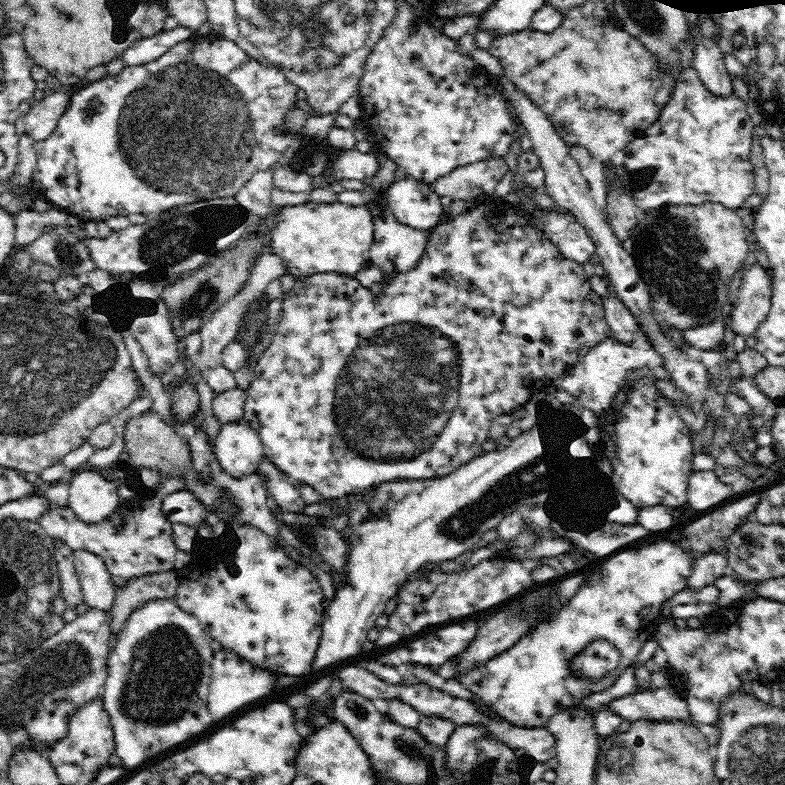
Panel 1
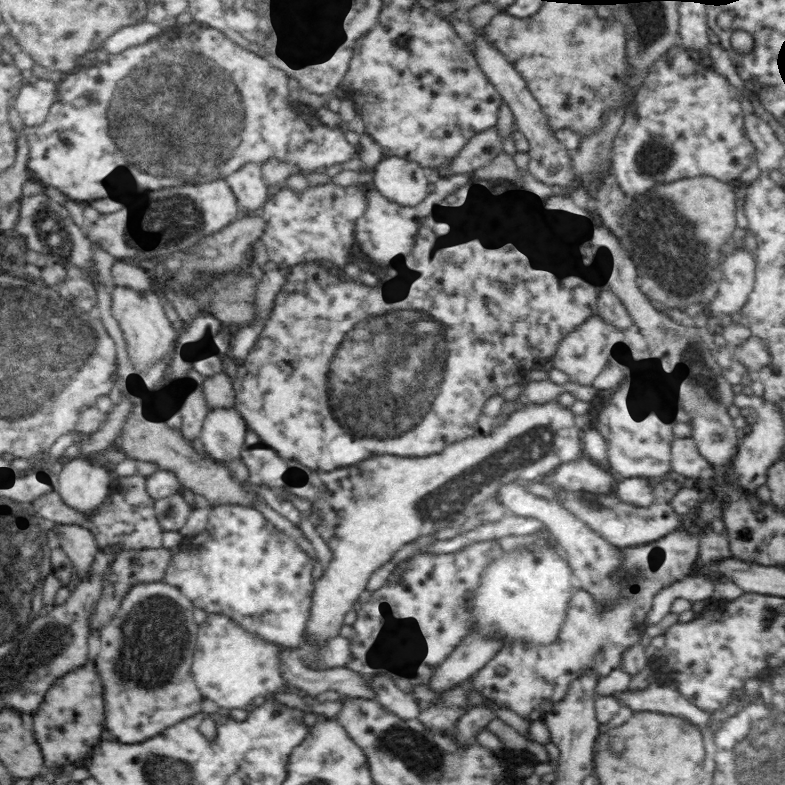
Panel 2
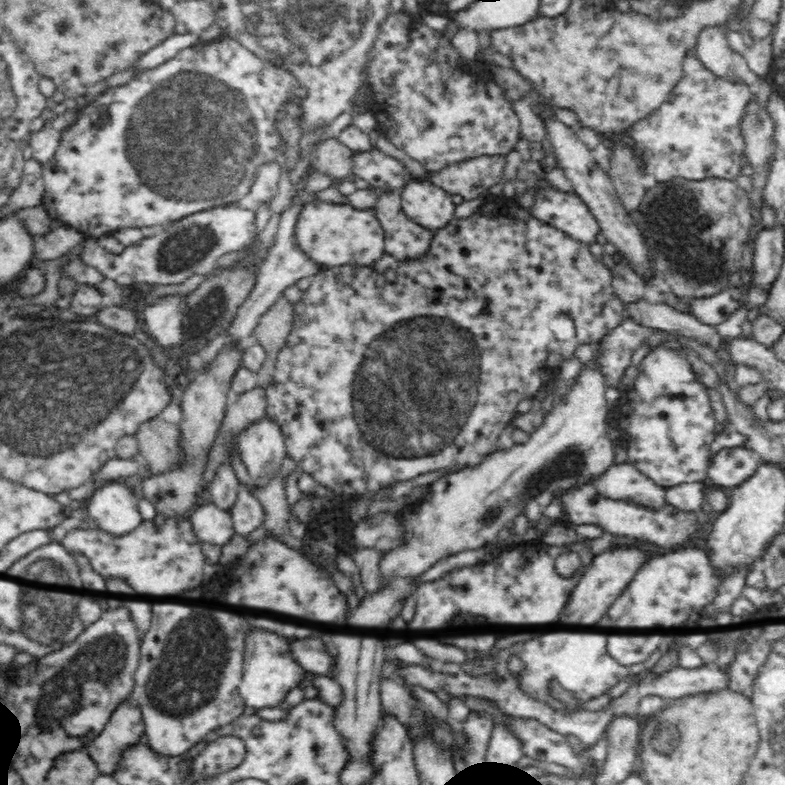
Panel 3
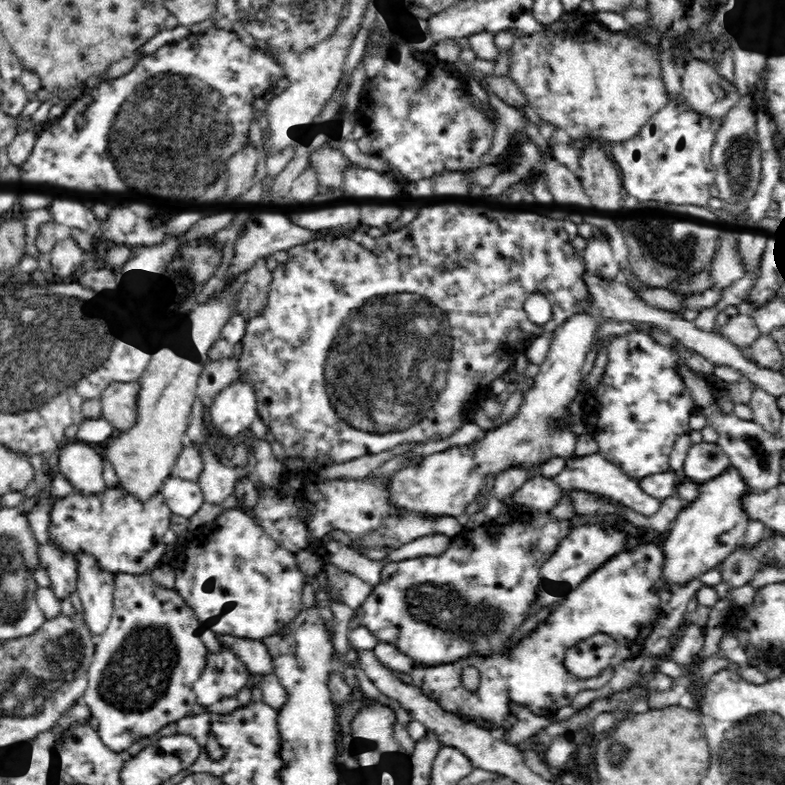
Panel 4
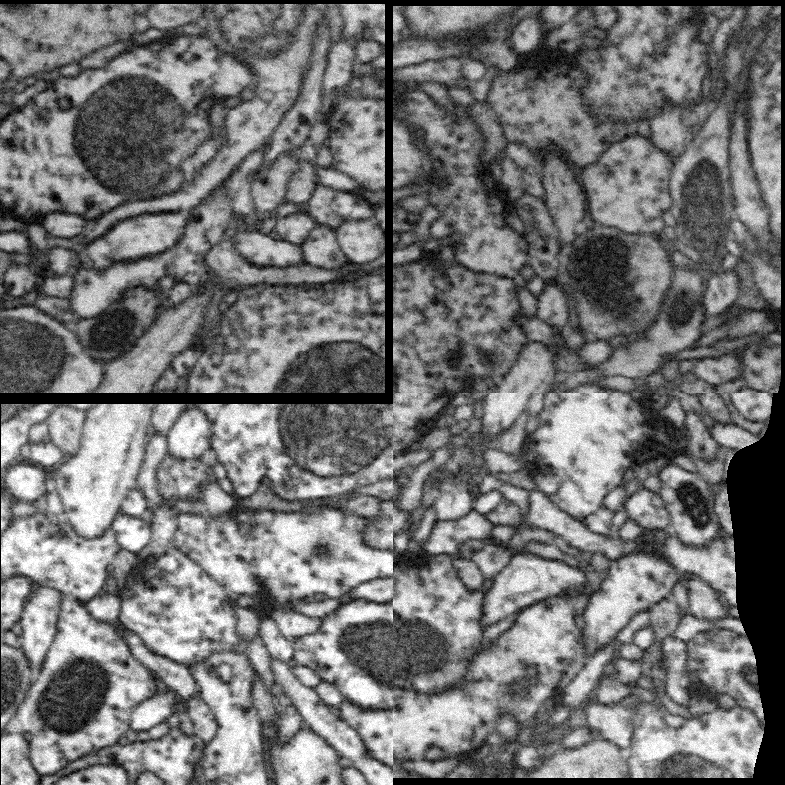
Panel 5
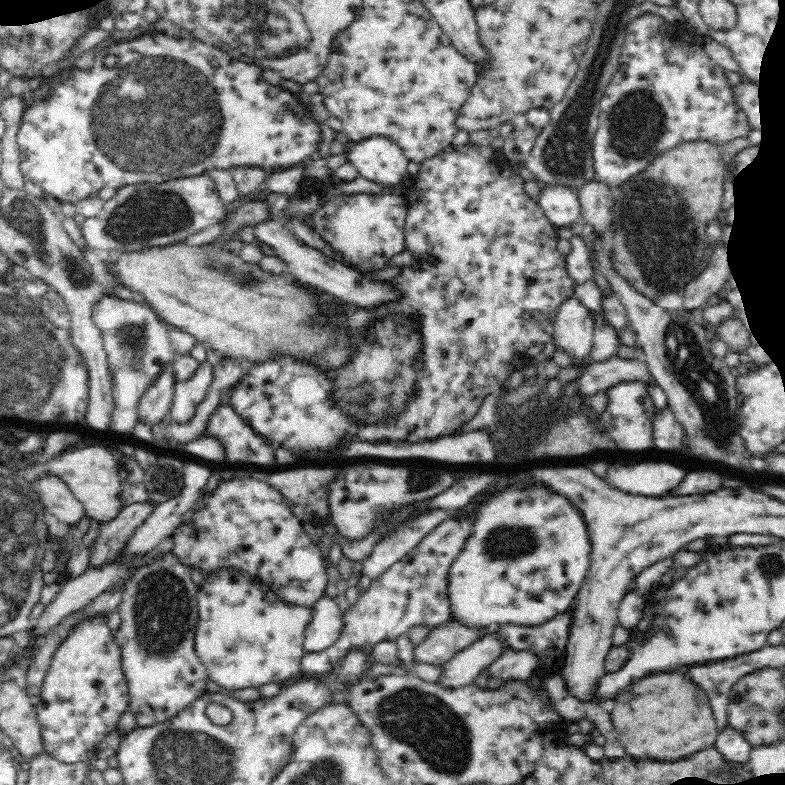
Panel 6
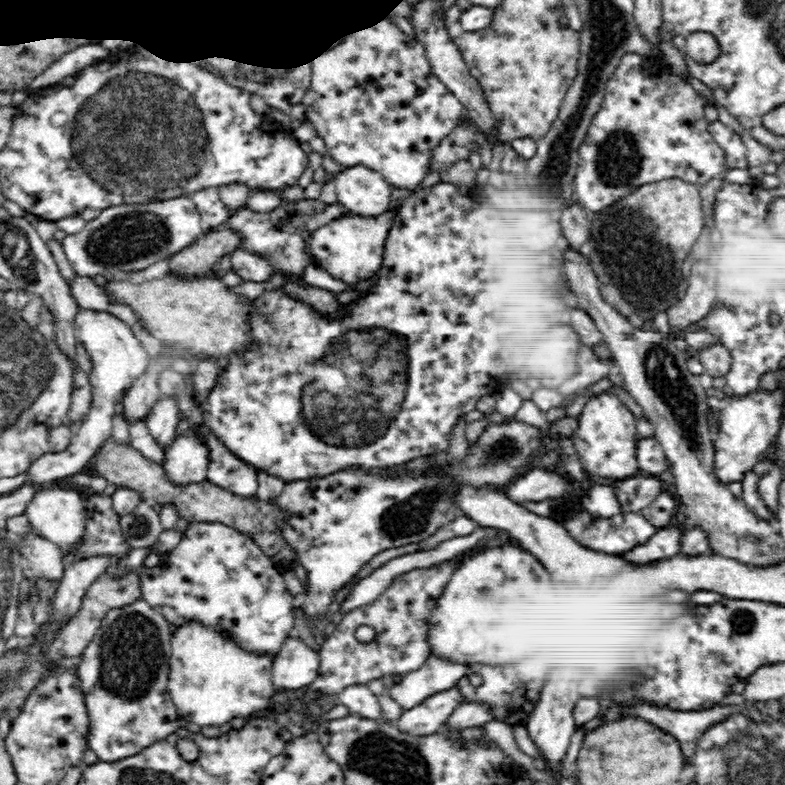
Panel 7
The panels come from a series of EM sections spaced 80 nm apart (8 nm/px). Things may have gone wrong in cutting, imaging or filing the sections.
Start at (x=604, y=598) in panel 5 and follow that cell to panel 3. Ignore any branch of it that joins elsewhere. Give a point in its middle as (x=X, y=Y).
(x=756, y=515)

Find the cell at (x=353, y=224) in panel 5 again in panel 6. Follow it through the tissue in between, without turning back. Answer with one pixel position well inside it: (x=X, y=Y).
(x=379, y=160)

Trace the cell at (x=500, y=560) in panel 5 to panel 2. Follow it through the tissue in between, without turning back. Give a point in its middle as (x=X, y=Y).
(x=427, y=592)

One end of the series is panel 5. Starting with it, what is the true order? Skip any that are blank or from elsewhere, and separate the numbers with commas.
5, 4, 3, 1, 2, 7, 6

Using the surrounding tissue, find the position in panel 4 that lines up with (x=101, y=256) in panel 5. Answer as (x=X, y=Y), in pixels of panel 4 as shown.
(x=150, y=222)

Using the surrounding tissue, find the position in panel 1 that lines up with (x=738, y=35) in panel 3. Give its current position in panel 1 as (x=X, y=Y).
(x=737, y=63)

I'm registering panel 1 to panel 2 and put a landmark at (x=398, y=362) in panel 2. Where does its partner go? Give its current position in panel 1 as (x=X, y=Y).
(x=408, y=379)

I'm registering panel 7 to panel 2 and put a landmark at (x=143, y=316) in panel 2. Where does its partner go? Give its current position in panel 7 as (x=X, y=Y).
(x=110, y=338)

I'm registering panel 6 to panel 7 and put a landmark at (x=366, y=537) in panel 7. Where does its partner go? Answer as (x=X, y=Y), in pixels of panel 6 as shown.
(x=394, y=491)

